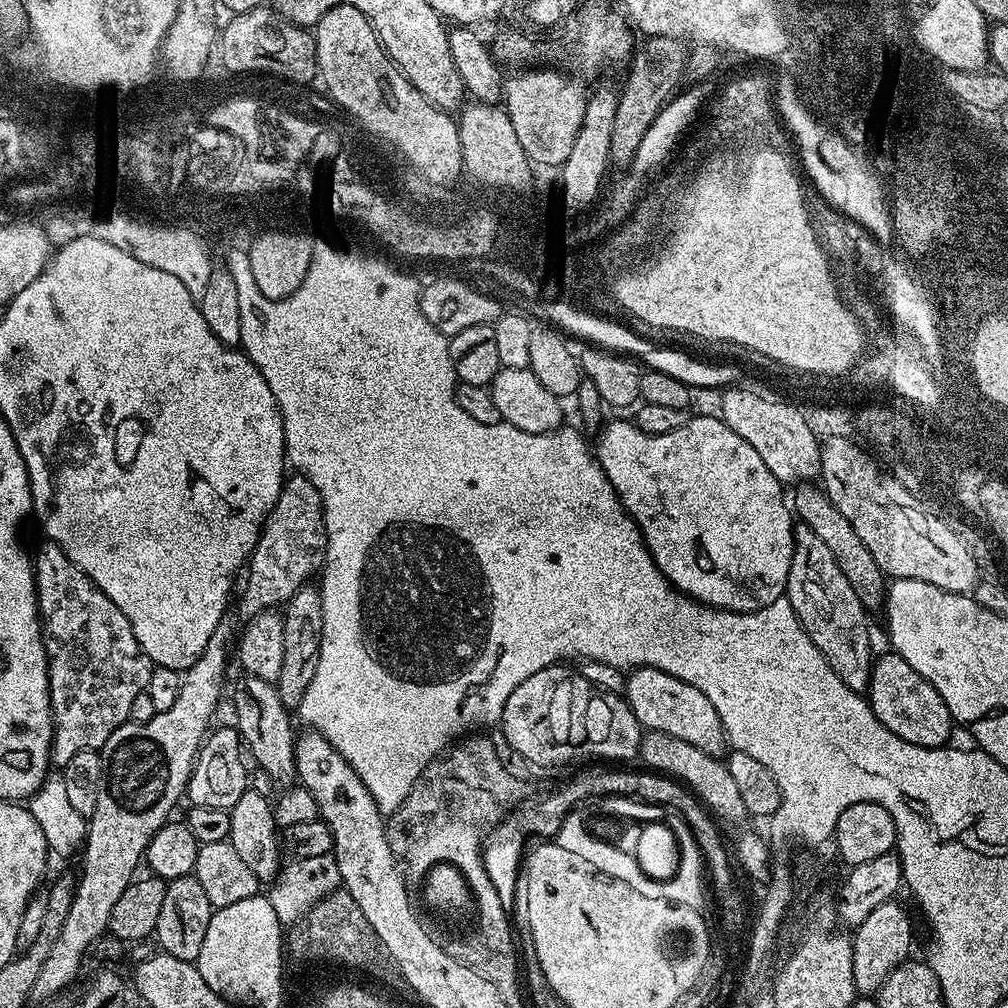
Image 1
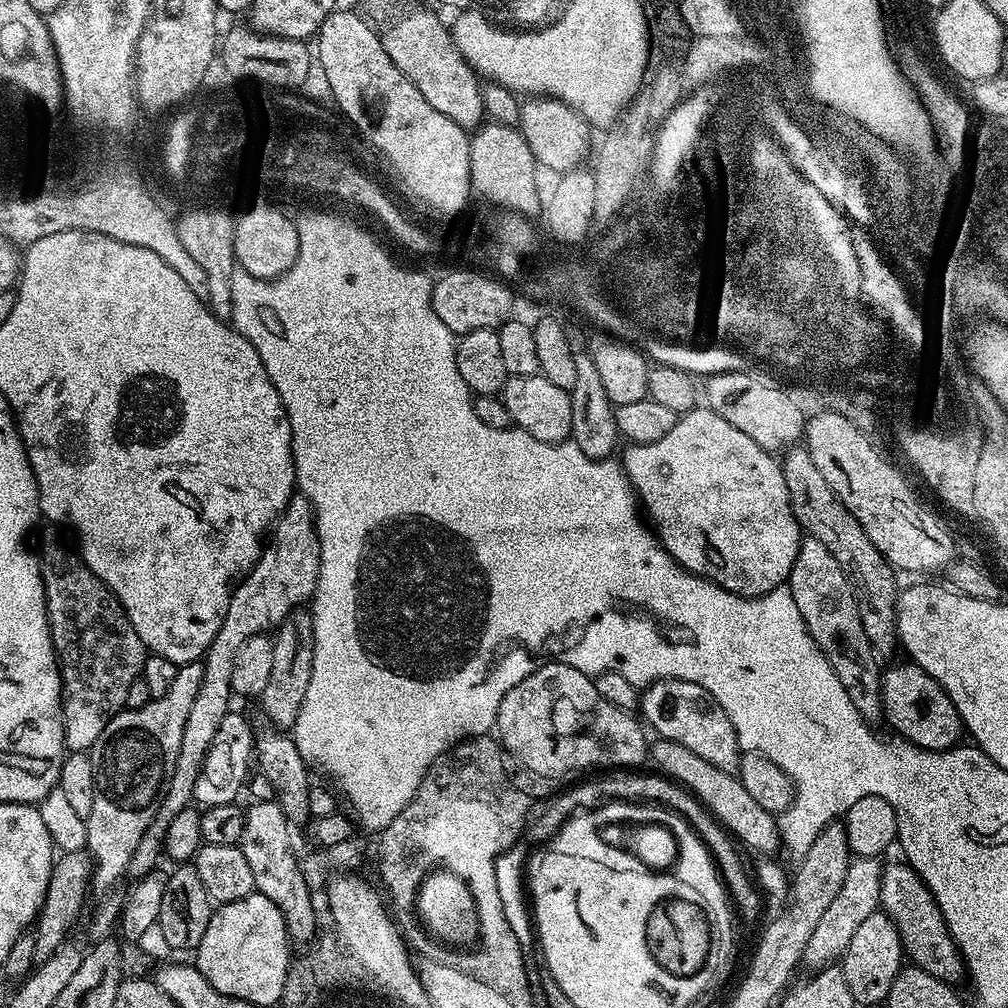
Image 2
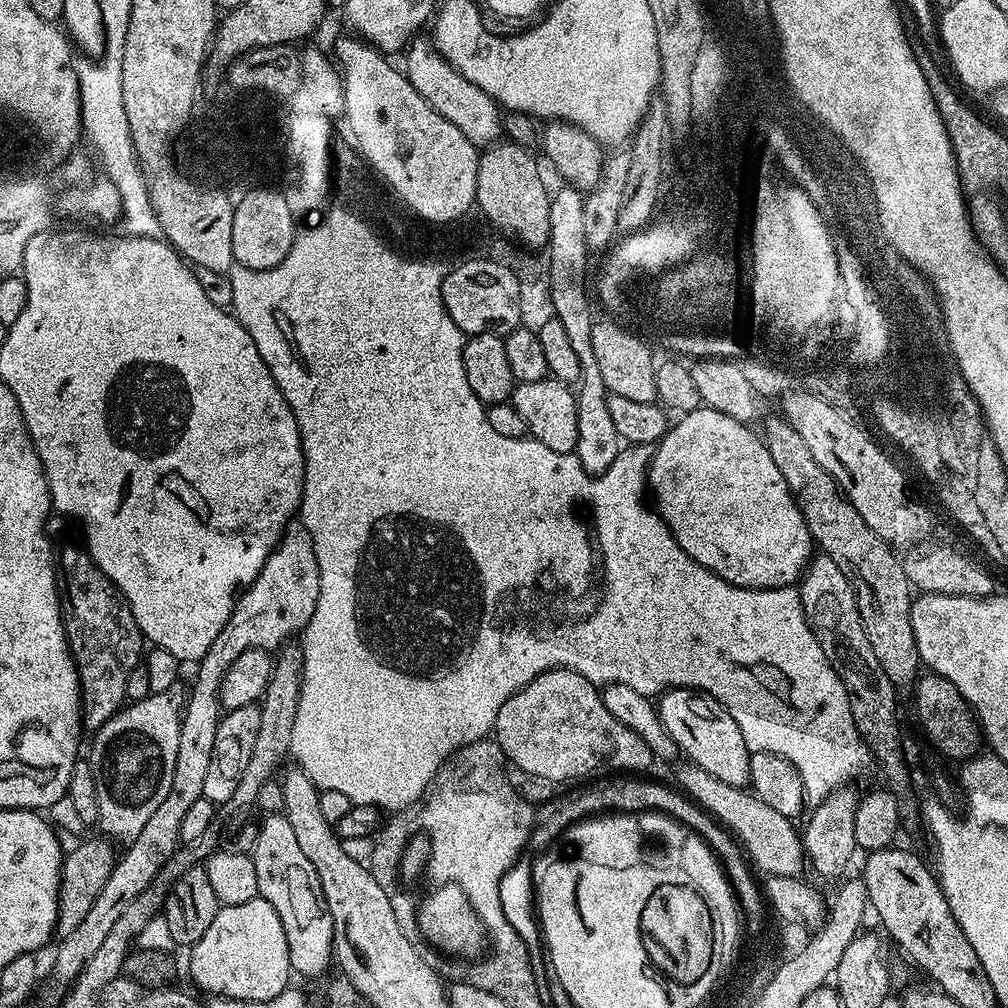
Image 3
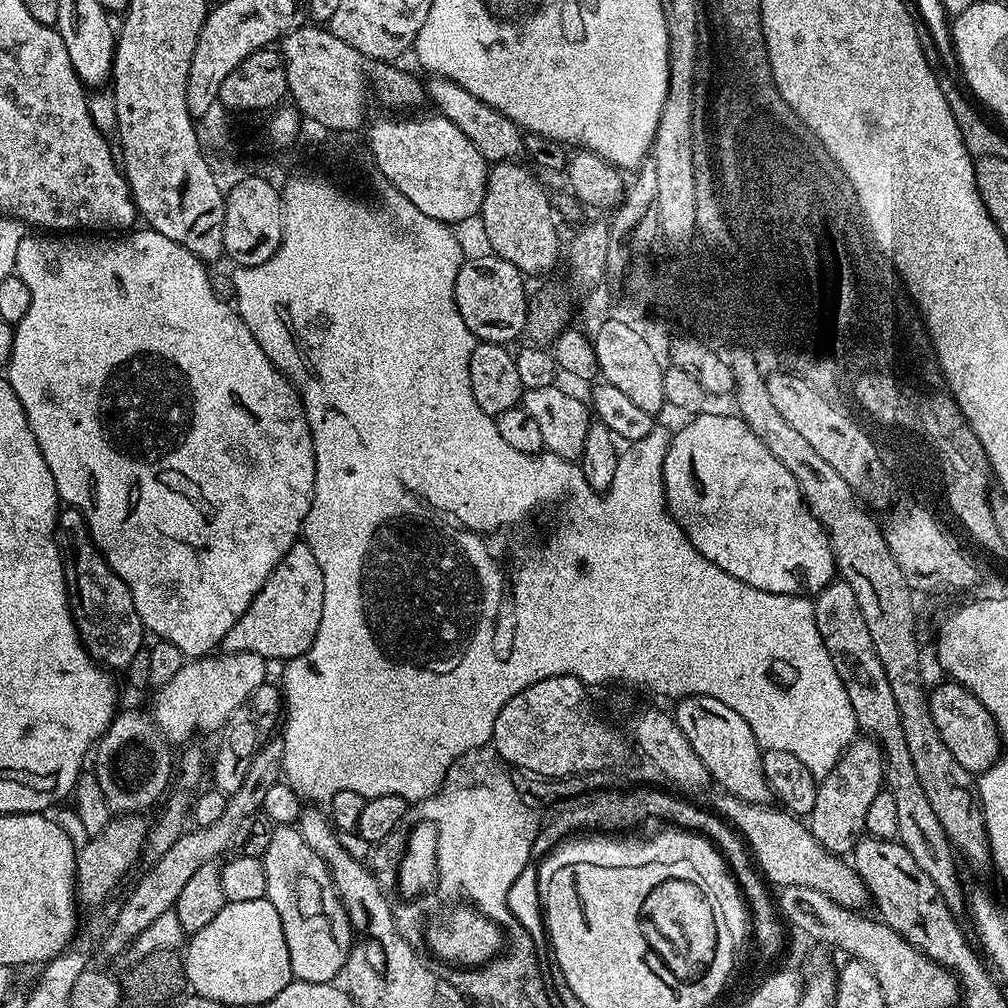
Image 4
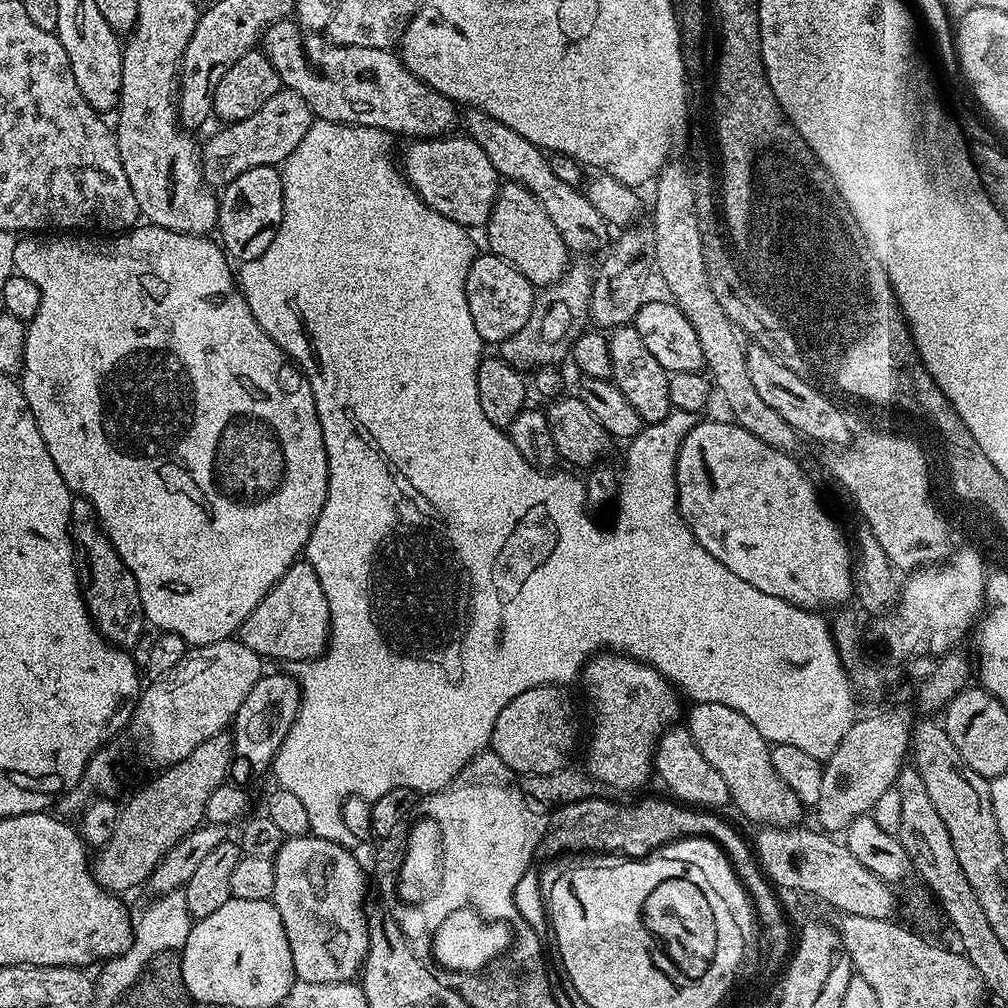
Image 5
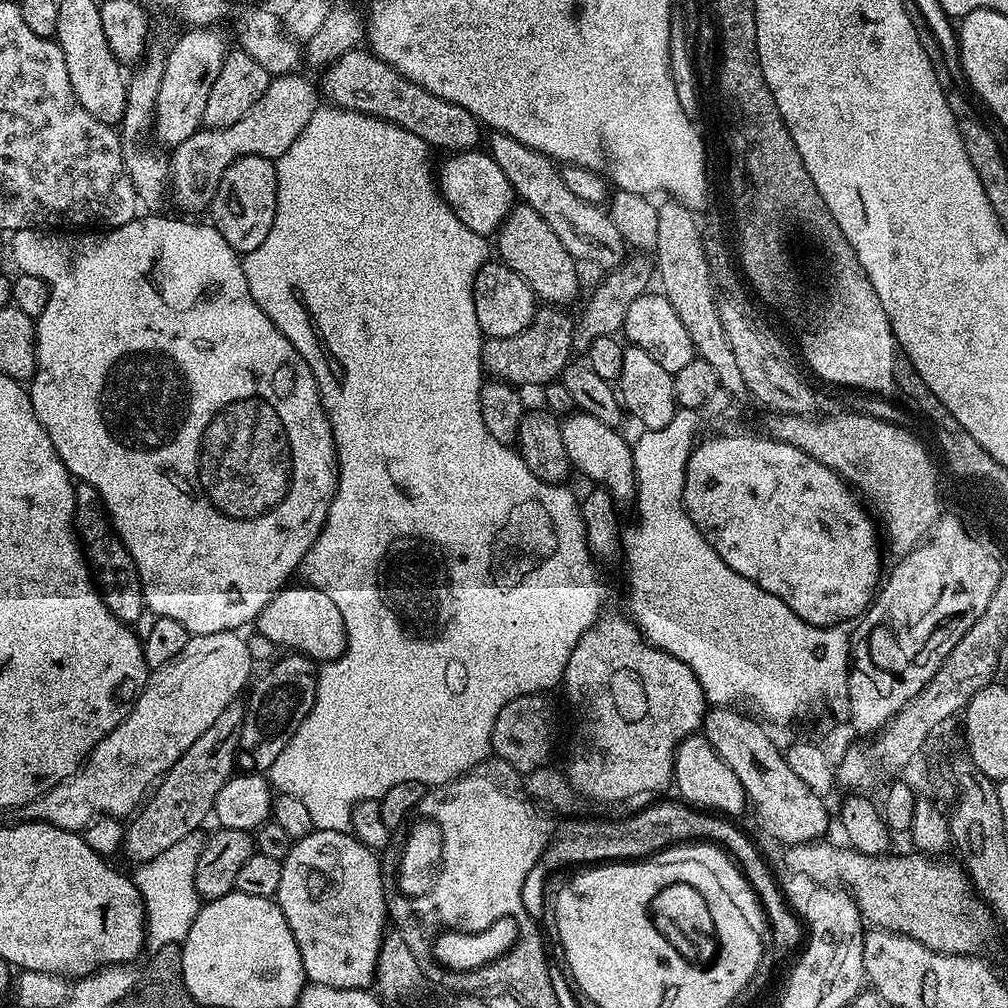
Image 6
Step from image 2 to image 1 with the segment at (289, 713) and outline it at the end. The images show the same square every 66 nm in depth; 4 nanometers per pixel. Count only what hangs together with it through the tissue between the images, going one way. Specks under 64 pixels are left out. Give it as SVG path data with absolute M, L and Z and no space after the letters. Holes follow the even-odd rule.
M309 582L283 605L282 639L284 644L282 672L275 680L275 686L281 702L289 710L299 709L302 698L314 682L314 674L318 670L318 654L322 642L322 594L315 583Z

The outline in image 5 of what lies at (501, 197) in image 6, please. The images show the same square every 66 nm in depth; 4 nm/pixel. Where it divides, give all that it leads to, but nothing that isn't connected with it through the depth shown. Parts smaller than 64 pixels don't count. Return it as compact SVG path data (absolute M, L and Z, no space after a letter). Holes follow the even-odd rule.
M449 134L434 140L413 139L409 144L412 145L404 152L402 171L405 180L420 195L422 202L438 210L438 214L450 218L455 224L461 224L465 230L483 229L492 217L492 207L500 193L502 177L496 173L494 166L490 166L490 158L486 158L482 146L478 146L478 142L474 142L466 134Z

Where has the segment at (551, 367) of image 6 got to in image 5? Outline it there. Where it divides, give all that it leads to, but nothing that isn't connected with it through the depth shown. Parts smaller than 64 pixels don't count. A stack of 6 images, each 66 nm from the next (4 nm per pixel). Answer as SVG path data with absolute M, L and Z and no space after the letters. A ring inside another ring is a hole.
M573 263L555 284L541 287L536 292L536 301L532 303L530 318L526 318L526 326L522 326L518 334L500 341L498 345L500 359L521 370L563 365L563 360L569 359L575 341L589 327L588 307L593 275L593 265Z

